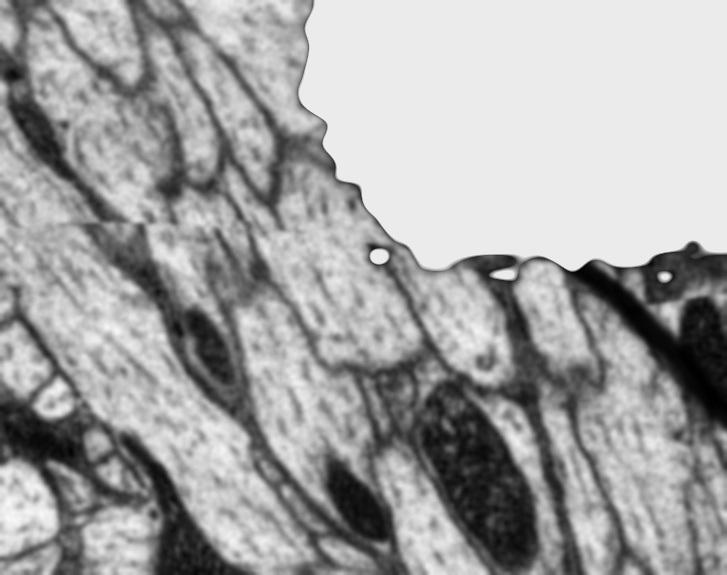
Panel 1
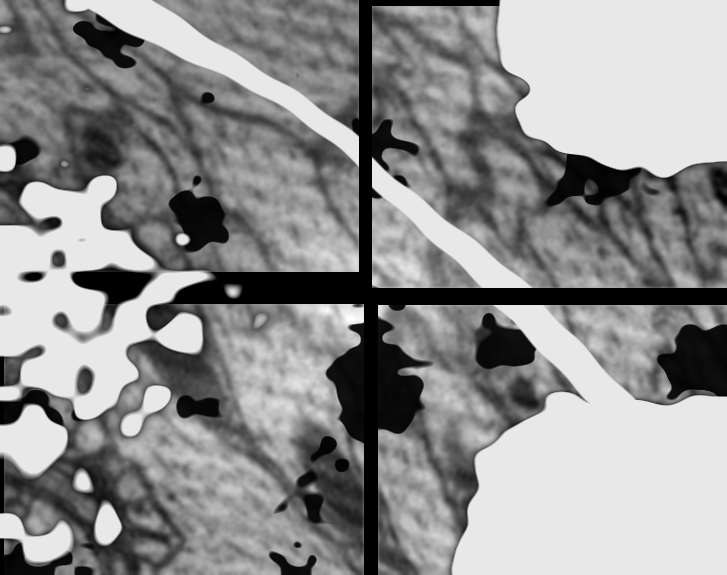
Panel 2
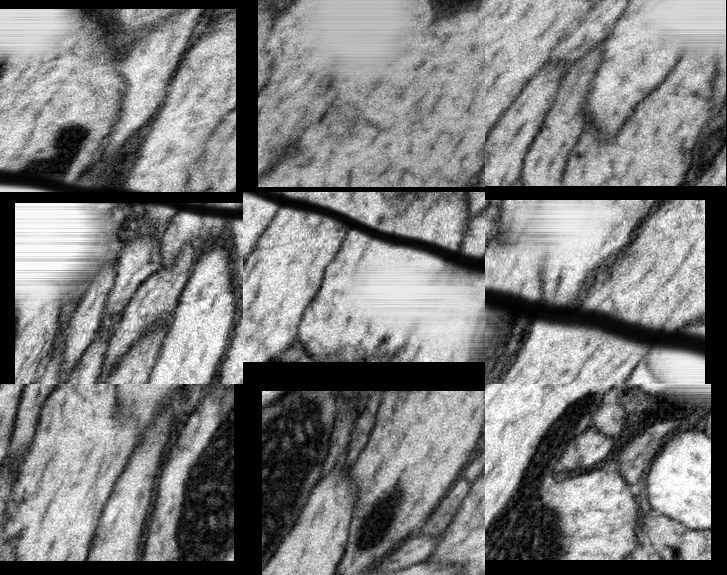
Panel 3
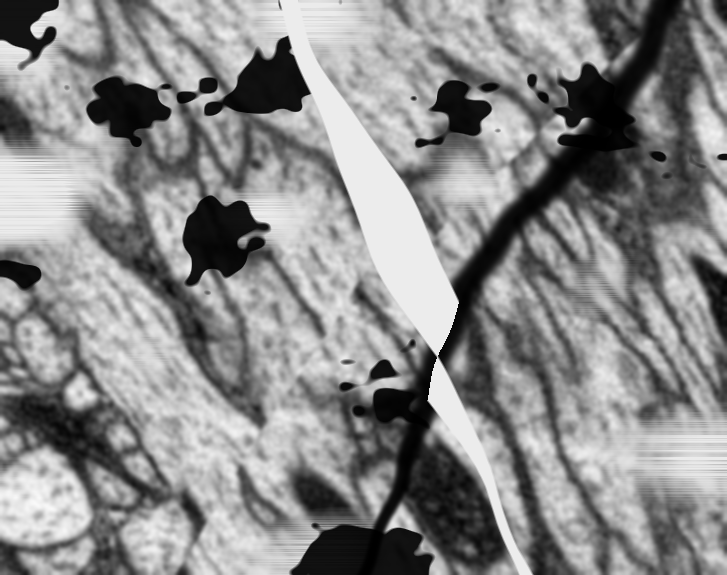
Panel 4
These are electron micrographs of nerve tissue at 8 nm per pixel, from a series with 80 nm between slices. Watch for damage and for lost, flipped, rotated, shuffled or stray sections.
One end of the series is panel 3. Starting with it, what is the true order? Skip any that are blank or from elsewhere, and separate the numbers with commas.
3, 1, 4, 2

